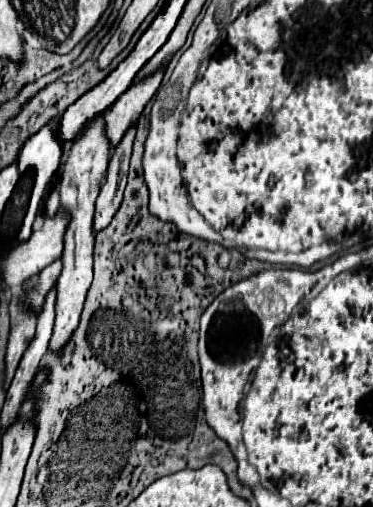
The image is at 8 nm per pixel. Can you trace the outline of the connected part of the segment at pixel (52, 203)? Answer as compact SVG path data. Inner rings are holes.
M52 186L50 188L50 192L48 192L48 196L46 196L46 202L44 202L44 214L48 216L48 218L52 218L52 216L56 216L56 210L58 210L58 194L56 194L56 186Z

